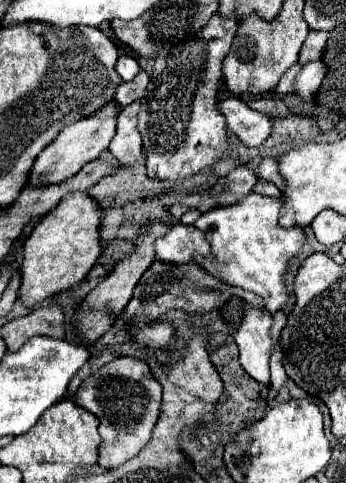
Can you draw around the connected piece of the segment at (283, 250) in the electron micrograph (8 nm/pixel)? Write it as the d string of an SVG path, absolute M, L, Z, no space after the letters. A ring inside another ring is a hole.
M250 192L248 196L240 198L234 204L226 206L216 206L208 212L204 212L194 226L204 232L206 240L210 242L210 252L212 256L200 258L196 256L196 262L208 270L208 262L212 264L212 274L220 278L226 284L252 290L254 294L264 298L266 310L270 314L278 312L280 308L286 306L288 292L284 286L284 274L288 268L288 262L298 254L302 248L306 234L300 226L296 228L282 228L278 224L278 214L280 214L282 202L278 198L264 198L256 192Z

